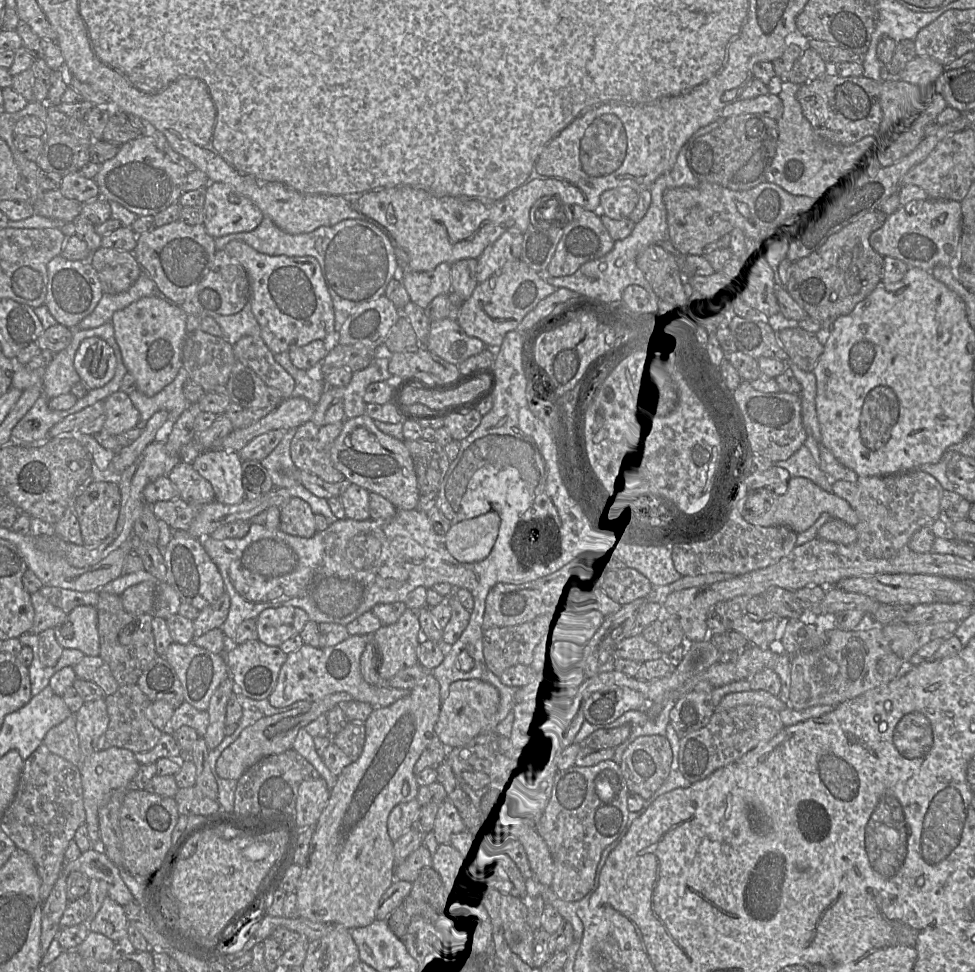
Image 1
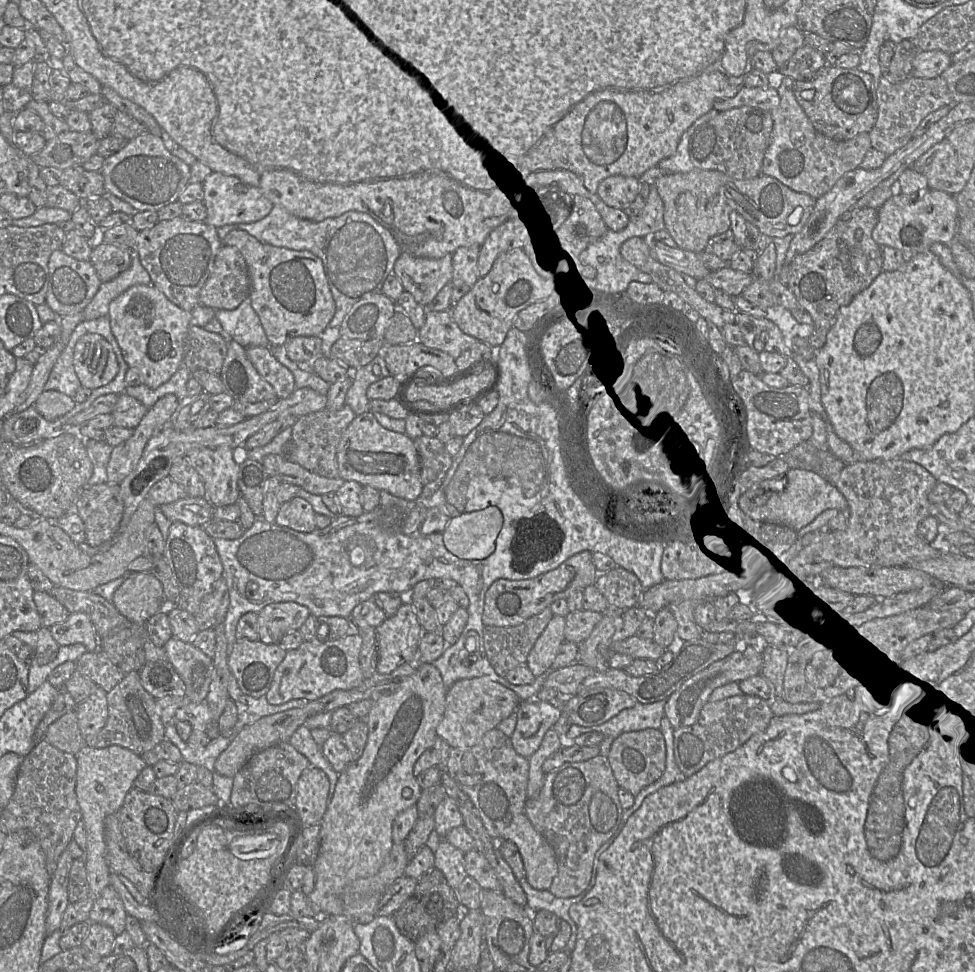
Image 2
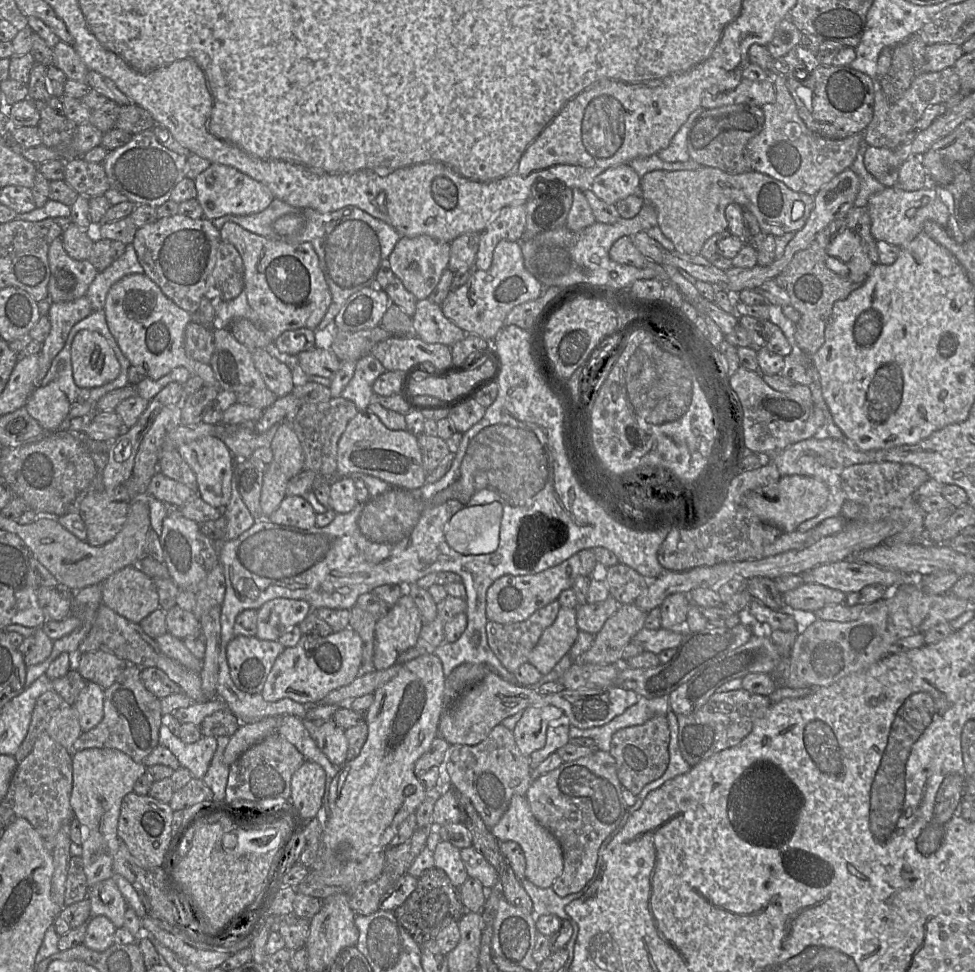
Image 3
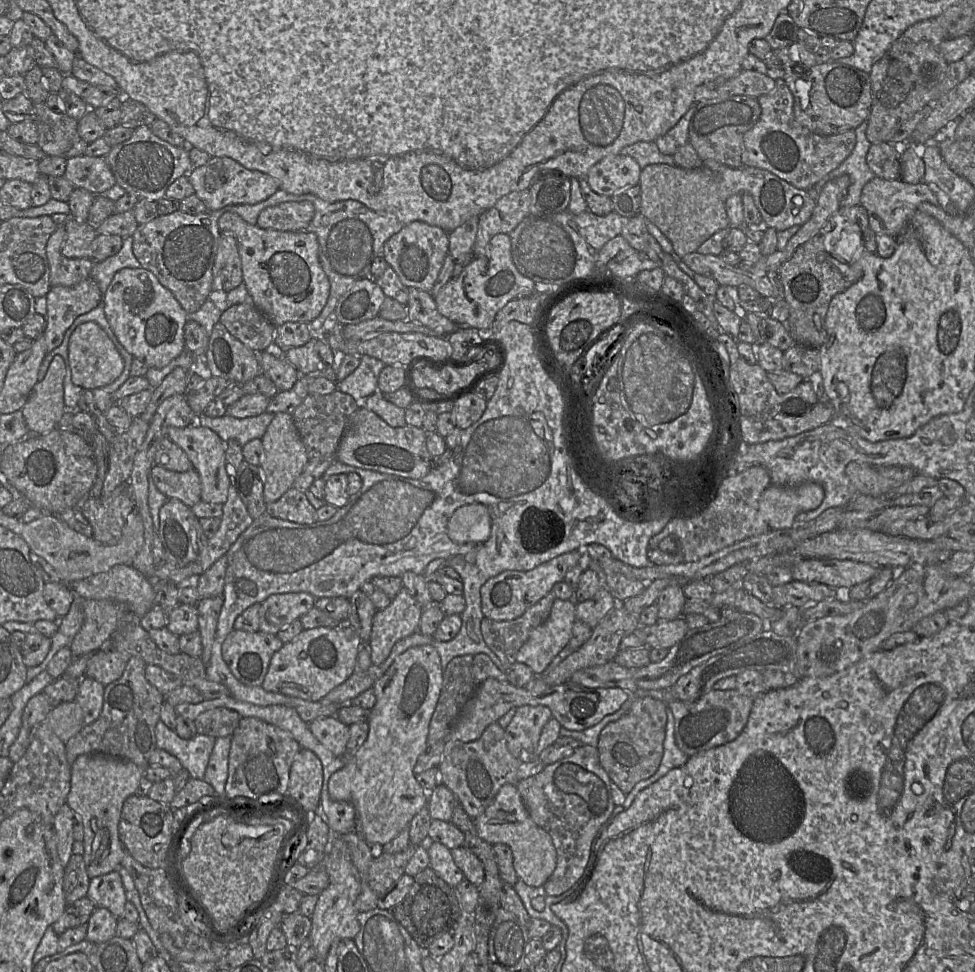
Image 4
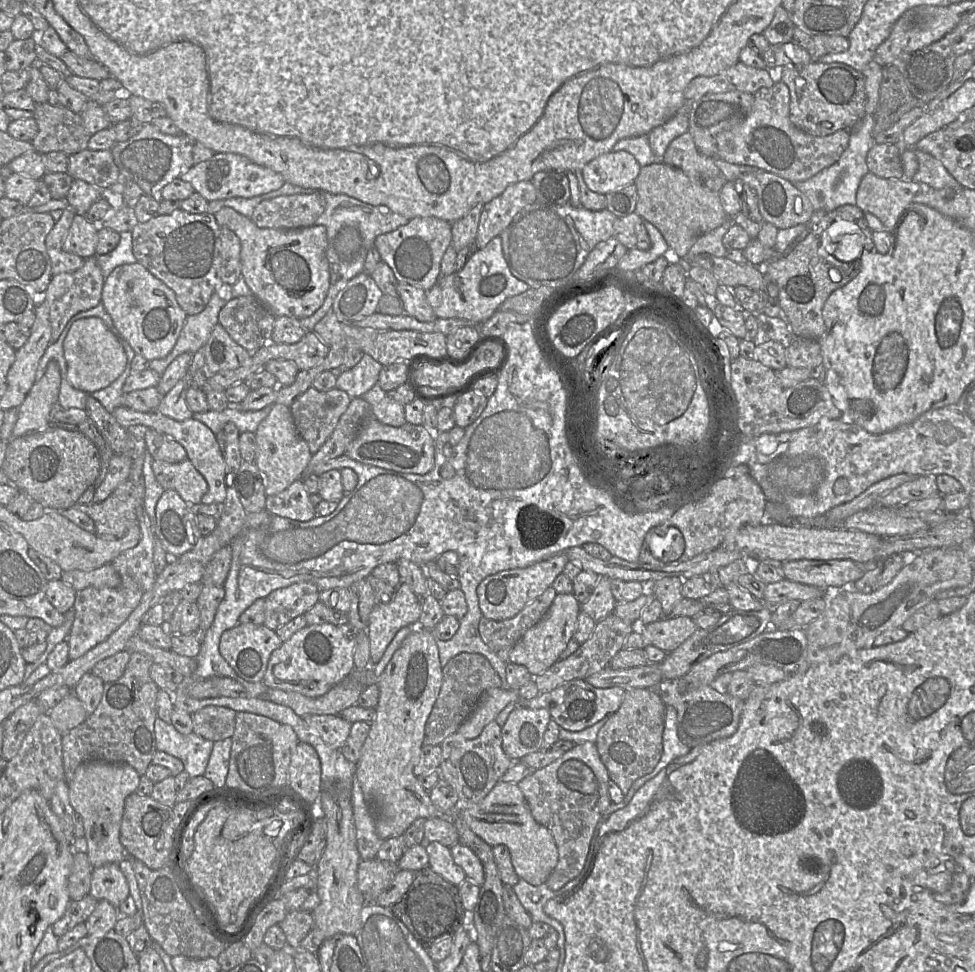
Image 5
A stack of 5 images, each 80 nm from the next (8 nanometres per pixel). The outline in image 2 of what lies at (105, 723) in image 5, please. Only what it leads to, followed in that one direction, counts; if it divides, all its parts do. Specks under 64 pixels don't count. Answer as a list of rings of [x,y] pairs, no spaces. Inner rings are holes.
[[[139,671],[127,673],[106,695],[108,719],[105,726],[96,734],[85,738],[85,745],[104,748],[118,745],[141,756],[164,740],[165,725],[157,713],[156,699],[148,693],[140,682]]]

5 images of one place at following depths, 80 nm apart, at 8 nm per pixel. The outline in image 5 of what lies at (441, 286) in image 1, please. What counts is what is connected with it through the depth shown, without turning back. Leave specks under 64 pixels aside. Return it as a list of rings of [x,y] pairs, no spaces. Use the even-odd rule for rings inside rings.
[[[414,217],[397,229],[376,237],[374,247],[390,266],[398,282],[408,283],[425,291],[436,282],[441,260],[451,244],[451,224],[436,217]]]

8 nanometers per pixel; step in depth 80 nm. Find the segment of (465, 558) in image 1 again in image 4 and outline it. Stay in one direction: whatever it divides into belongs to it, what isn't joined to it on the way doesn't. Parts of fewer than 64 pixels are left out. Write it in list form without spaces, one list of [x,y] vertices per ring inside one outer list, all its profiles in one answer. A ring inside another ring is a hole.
[[[479,503],[458,508],[447,524],[450,539],[458,544],[485,542],[491,534],[492,518],[490,509]]]

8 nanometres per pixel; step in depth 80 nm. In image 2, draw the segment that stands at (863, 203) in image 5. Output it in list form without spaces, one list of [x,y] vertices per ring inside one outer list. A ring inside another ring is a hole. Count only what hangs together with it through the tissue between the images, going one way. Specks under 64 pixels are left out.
[[[934,189],[917,193],[916,201],[902,193],[891,196],[878,209],[879,220],[872,231],[872,238],[877,244],[899,250],[905,261],[929,250],[934,243],[942,243],[950,248],[952,239],[958,233],[958,205],[955,196]]]

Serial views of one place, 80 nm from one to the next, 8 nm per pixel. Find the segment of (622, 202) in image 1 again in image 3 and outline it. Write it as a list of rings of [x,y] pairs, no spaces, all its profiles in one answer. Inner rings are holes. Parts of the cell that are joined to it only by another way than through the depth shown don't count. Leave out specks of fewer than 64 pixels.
[[[629,164],[606,169],[593,181],[591,190],[602,201],[615,205],[640,187],[640,176]]]

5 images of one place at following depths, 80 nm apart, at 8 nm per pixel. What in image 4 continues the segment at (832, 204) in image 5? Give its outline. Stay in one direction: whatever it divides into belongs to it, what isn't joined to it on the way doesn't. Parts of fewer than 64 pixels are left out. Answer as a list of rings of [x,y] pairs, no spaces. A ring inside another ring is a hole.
[[[865,120],[854,129],[856,144],[851,154],[836,169],[828,173],[808,190],[815,200],[828,181],[842,175],[848,175],[851,179],[851,184],[846,196],[841,201],[841,206],[856,206],[861,204],[861,193],[864,185],[876,176],[866,161],[868,150],[872,145],[866,136],[867,126],[868,120]]]

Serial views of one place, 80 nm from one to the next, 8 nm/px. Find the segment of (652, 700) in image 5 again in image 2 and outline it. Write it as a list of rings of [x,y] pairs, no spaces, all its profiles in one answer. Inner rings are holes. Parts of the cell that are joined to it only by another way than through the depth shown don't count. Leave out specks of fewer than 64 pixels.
[[[659,729],[625,732],[613,741],[608,758],[619,787],[636,797],[664,774],[667,760],[666,742]]]

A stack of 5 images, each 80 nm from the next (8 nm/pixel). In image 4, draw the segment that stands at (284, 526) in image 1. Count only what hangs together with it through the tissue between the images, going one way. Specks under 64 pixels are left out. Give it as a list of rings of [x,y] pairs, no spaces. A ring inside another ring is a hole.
[[[290,488],[277,501],[266,504],[266,513],[272,517],[299,524],[310,524],[316,520],[316,509],[306,497],[306,493]]]

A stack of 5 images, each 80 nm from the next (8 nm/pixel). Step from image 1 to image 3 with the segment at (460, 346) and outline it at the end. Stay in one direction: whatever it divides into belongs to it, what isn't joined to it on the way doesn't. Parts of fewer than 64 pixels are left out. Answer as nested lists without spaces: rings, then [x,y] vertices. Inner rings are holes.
[[[429,299],[418,300],[416,310],[412,316],[415,335],[427,343],[441,343],[451,347],[456,342],[465,338],[467,334],[452,321],[450,321],[442,312],[441,306]]]

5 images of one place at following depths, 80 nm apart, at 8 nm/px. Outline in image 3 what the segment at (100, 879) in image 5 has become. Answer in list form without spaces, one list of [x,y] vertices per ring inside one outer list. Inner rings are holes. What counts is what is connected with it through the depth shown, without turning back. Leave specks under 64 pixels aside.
[[[113,878],[88,887],[88,898],[91,902],[91,916],[106,916],[116,928],[124,926],[128,906]]]

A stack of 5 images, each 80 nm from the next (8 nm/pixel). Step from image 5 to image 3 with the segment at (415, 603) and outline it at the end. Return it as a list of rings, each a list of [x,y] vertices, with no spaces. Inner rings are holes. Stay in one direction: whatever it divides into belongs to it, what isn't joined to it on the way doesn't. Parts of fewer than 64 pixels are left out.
[[[403,594],[387,614],[376,622],[374,669],[385,670],[396,664],[403,652],[417,645],[422,626],[423,621],[418,607],[408,594]]]

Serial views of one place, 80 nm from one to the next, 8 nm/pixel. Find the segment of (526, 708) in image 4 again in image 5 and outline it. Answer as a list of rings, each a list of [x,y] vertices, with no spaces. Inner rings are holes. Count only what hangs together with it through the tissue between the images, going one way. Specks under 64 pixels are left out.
[[[515,708],[501,727],[502,748],[506,755],[513,761],[520,761],[524,756],[541,750],[551,719],[545,708]]]

